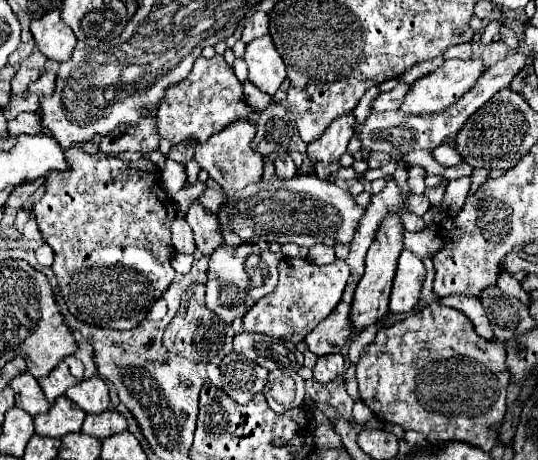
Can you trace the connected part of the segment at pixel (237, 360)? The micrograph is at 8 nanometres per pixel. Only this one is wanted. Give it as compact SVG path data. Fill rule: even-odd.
M230 353L220 363L222 373L222 389L236 401L236 403L248 403L250 397L260 393L266 385L268 371L256 365L254 361L248 361L246 357L240 357L240 353Z

